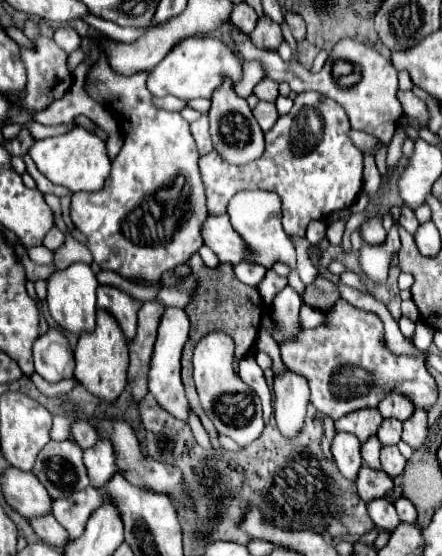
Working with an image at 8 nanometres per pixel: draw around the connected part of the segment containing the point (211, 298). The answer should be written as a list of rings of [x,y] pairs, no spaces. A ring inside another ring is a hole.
[[[196,254],[196,256],[192,256],[192,260],[188,262],[188,266],[192,268],[192,274],[194,274],[194,276],[200,276],[202,280],[200,280],[200,288],[198,288],[194,300],[192,300],[192,302],[188,304],[188,308],[186,308],[186,314],[188,314],[190,322],[192,322],[192,328],[190,328],[190,338],[188,338],[188,342],[186,342],[186,346],[184,346],[184,352],[182,352],[182,384],[184,384],[184,388],[186,388],[186,396],[188,396],[188,402],[190,402],[192,410],[198,414],[202,426],[206,428],[206,432],[208,432],[208,436],[210,436],[212,448],[214,448],[214,450],[222,450],[222,446],[220,446],[220,442],[218,442],[218,432],[216,432],[216,428],[212,426],[212,422],[208,420],[206,412],[202,410],[202,406],[200,406],[200,402],[198,402],[198,394],[196,394],[194,380],[192,380],[192,364],[190,364],[190,358],[192,358],[194,346],[198,344],[198,340],[200,340],[202,336],[206,336],[206,334],[210,334],[210,332],[216,332],[216,330],[218,330],[218,332],[224,330],[224,334],[228,334],[228,336],[234,340],[234,346],[236,346],[236,350],[234,350],[234,356],[236,356],[236,358],[234,358],[234,368],[236,368],[236,372],[238,372],[238,362],[240,362],[240,358],[246,356],[246,354],[254,348],[252,344],[256,342],[256,336],[258,336],[258,328],[260,328],[262,314],[264,314],[264,302],[262,302],[262,298],[260,298],[260,294],[258,294],[256,288],[242,284],[242,282],[234,276],[230,264],[220,264],[218,268],[208,268],[208,266],[204,266],[202,258]]]

